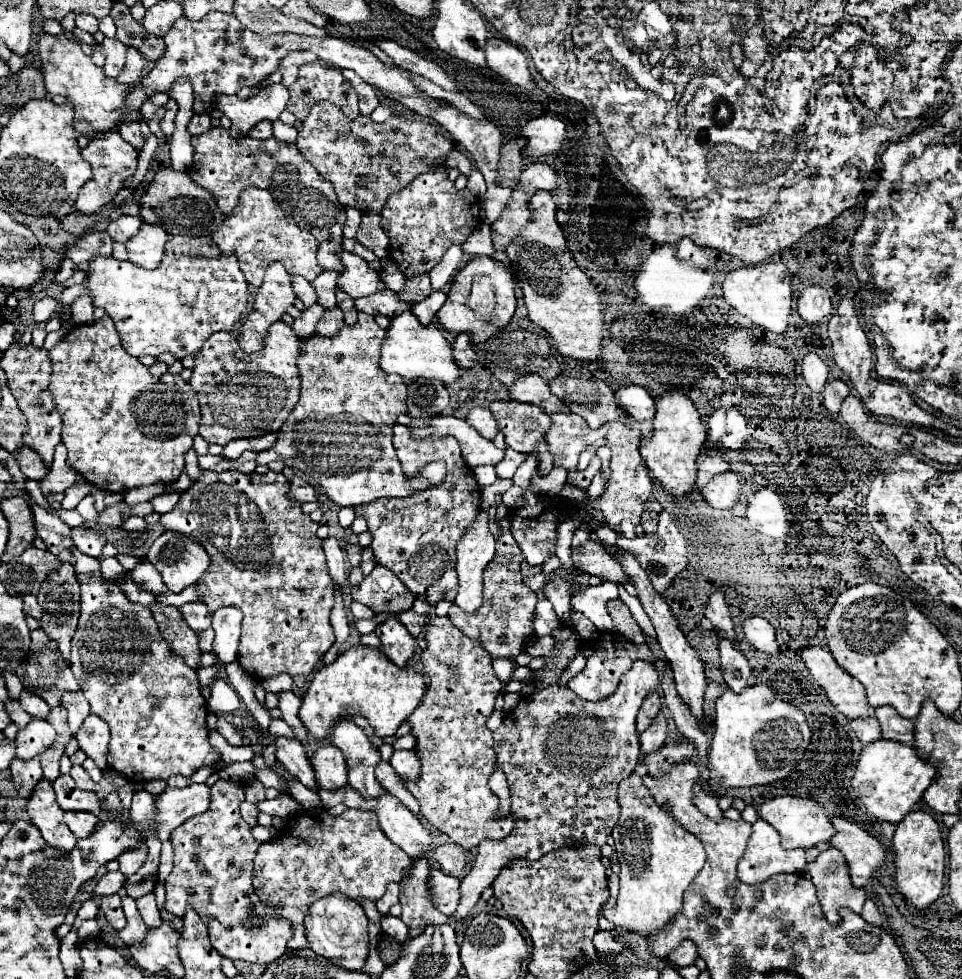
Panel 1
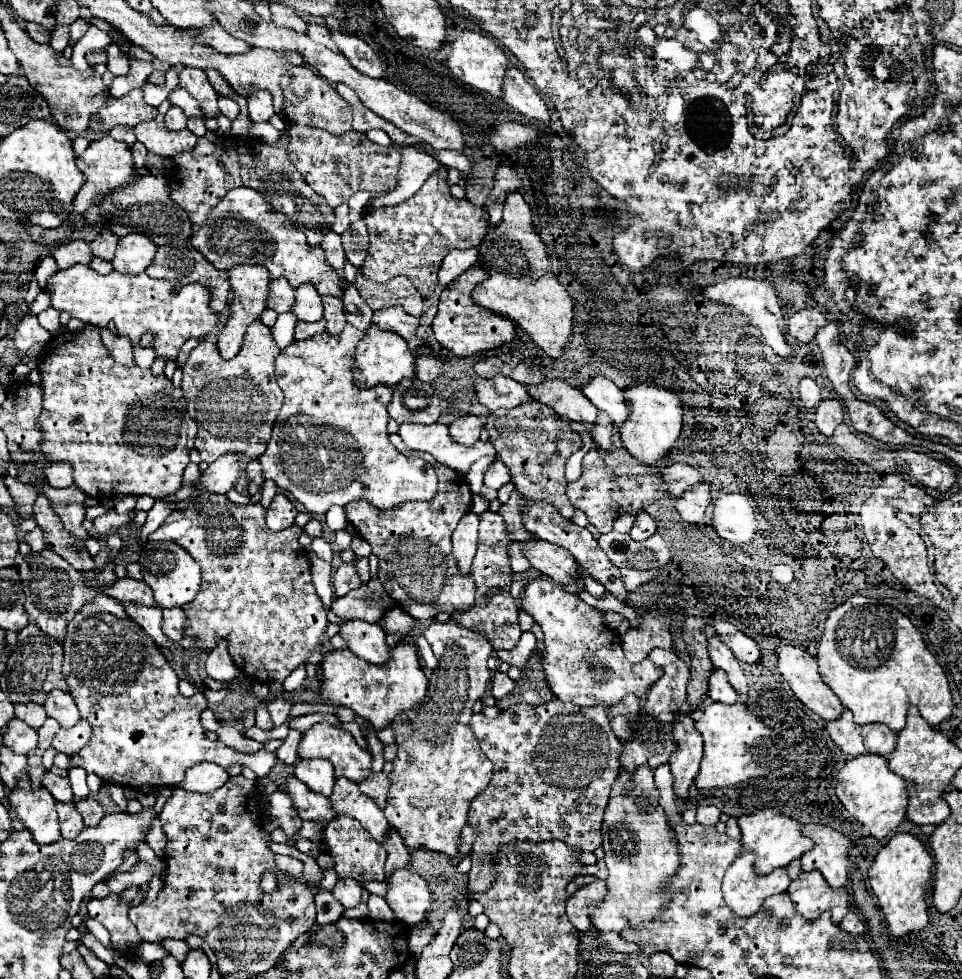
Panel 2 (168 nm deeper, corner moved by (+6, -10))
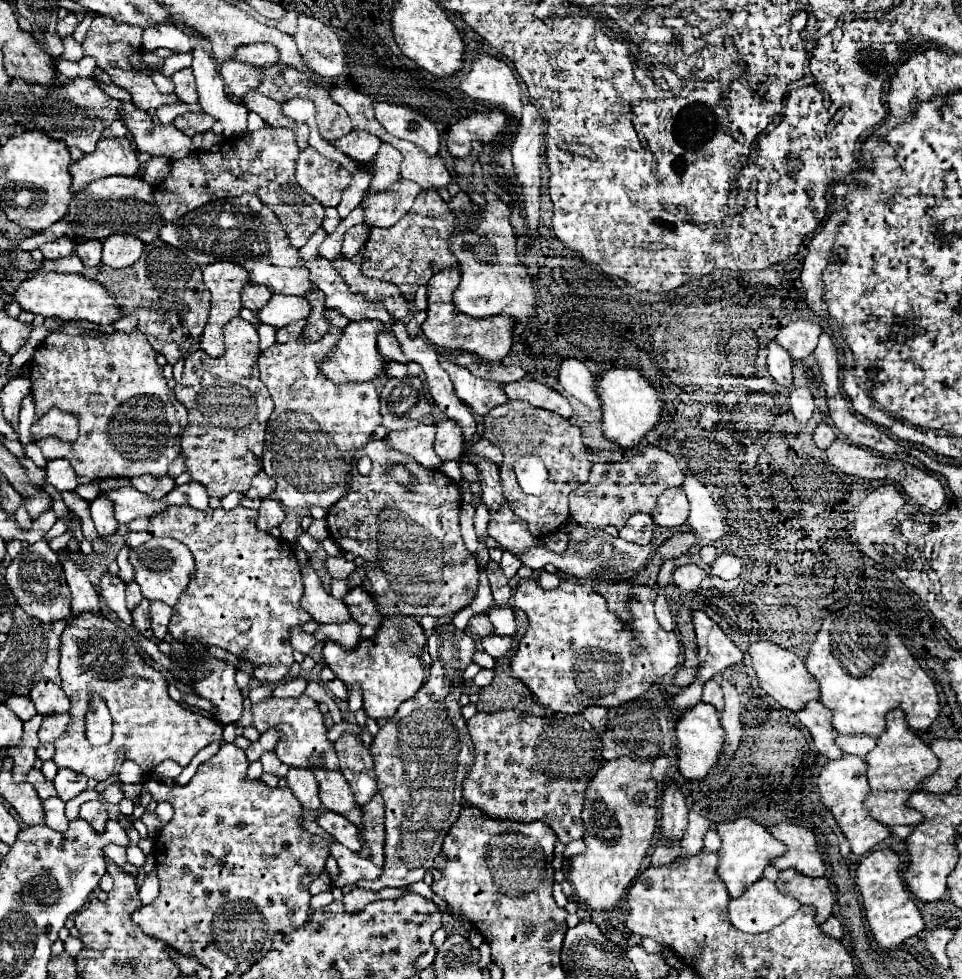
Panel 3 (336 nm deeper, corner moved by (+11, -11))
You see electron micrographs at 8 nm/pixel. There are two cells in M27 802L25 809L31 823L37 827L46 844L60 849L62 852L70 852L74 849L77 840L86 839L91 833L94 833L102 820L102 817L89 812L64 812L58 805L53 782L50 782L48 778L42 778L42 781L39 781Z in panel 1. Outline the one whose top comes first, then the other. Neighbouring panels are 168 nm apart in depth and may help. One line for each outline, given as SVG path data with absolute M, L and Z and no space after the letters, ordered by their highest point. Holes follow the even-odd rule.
M42 778L28 798L26 810L29 820L37 827L46 844L70 852L76 845L76 836L64 822L64 811L58 805L53 782Z
M64 812L64 822L68 825L70 832L76 836L76 840L86 839L91 833L94 833L101 820L102 817L89 812Z

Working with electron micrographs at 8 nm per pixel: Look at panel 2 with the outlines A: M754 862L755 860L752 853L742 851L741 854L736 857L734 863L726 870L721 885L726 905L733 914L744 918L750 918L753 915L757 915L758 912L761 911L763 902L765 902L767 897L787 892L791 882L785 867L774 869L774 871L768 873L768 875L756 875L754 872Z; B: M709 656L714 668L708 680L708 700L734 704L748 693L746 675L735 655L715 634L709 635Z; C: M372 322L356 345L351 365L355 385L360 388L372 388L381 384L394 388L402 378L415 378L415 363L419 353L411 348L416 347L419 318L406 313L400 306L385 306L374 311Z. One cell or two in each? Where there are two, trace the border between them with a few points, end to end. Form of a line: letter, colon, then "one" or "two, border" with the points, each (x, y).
A: one
B: two, border (714, 669), (717, 667), (725, 674), (726, 680), (740, 698)
C: two, border (373, 323), (383, 330), (396, 332), (410, 348)

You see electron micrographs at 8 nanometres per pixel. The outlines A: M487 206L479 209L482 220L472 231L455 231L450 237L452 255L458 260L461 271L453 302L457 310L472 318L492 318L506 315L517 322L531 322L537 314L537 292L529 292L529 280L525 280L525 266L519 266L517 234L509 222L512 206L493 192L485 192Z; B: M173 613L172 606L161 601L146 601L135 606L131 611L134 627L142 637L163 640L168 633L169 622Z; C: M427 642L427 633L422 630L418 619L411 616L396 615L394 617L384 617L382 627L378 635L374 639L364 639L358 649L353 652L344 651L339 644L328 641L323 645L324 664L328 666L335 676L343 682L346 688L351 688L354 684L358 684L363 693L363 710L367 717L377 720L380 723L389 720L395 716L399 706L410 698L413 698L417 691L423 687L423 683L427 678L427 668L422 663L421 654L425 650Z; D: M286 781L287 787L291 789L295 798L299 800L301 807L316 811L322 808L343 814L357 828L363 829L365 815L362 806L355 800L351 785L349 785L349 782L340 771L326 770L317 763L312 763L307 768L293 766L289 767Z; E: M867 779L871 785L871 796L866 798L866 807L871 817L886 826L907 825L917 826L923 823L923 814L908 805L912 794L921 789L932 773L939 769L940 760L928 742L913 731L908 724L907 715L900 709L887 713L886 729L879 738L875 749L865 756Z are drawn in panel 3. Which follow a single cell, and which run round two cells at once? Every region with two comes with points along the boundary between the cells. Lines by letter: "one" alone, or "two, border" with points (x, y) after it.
A: one
B: two, border (149, 602), (149, 621), (154, 636)
C: one
D: two, border (307, 767), (314, 773), (318, 782), (318, 795), (321, 807)
E: one

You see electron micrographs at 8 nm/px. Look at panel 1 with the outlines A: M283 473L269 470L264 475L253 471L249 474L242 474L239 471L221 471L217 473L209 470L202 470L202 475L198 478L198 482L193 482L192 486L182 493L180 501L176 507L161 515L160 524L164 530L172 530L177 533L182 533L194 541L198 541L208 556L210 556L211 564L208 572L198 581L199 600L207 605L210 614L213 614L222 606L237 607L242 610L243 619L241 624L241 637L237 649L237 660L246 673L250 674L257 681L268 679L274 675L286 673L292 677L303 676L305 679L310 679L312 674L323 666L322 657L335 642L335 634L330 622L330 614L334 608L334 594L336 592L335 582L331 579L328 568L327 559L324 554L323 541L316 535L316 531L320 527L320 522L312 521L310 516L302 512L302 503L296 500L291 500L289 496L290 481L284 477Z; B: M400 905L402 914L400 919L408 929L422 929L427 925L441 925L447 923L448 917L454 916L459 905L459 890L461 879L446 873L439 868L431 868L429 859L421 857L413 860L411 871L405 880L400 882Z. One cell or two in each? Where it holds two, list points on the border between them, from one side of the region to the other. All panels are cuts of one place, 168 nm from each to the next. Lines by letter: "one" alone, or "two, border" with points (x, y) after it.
A: one
B: two, border (431, 868), (428, 882), (430, 899), (439, 911), (448, 916)

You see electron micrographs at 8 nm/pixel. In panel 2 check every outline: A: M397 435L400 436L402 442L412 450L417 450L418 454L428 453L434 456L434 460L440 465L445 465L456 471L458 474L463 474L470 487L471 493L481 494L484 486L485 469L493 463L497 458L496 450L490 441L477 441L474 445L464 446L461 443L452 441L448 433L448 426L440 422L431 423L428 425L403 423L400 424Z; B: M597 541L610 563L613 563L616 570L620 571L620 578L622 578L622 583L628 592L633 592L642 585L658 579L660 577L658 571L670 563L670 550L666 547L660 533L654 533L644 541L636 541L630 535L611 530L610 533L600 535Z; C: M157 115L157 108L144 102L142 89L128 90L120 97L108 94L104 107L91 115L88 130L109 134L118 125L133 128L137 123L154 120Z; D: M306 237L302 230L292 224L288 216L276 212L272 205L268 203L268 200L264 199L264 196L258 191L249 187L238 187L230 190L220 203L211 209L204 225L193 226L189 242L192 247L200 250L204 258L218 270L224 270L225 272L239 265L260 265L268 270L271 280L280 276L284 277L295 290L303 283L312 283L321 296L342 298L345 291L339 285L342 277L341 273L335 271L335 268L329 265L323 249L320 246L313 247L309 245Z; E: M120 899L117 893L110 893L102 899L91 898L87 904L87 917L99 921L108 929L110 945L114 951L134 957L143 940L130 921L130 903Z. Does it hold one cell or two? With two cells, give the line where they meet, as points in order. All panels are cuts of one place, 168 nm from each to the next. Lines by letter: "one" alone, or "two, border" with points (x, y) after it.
A: two, border (493, 459), (486, 456), (478, 458), (464, 475)
B: one
C: one
D: one
E: one

